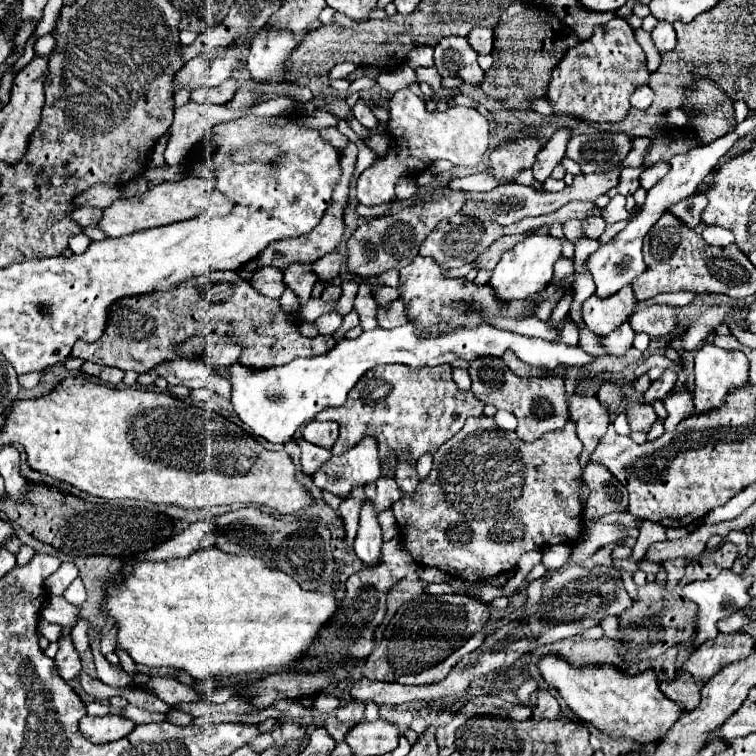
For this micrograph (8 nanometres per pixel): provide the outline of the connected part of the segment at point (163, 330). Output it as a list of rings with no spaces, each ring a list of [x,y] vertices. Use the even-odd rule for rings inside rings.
[[[201,276],[201,282],[199,278],[191,278],[169,292],[151,292],[119,300],[109,314],[101,340],[93,344],[77,342],[77,346],[73,346],[73,356],[85,362],[143,374],[165,360],[183,358],[179,346],[195,334],[203,334],[207,346],[219,344],[221,338],[243,346],[245,352],[241,352],[239,362],[251,370],[281,366],[299,356],[313,358],[335,346],[333,336],[305,338],[299,332],[299,324],[287,320],[287,312],[281,308],[279,300],[259,294],[249,282],[241,278],[235,278],[235,282],[215,282],[211,276]]]

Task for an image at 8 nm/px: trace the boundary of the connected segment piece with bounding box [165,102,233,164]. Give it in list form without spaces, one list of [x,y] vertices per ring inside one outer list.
[[[187,102],[175,108],[175,120],[171,124],[171,138],[165,148],[165,162],[179,164],[191,152],[193,144],[199,142],[205,132],[213,130],[217,124],[231,120],[233,114],[211,104]]]

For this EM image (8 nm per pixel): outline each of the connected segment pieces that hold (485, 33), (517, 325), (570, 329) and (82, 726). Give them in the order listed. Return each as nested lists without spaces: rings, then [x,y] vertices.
[[[473,28],[467,36],[467,42],[479,54],[491,54],[491,50],[493,50],[493,30],[491,28]]]
[[[534,316],[517,321],[508,318],[491,317],[488,322],[502,330],[512,331],[531,338],[543,338],[554,342],[558,338],[558,328],[549,328],[545,322],[537,320]]]
[[[565,324],[565,328],[559,332],[559,340],[561,342],[567,342],[567,344],[571,344],[571,346],[577,346],[577,340],[579,340],[579,332],[577,332],[577,328],[575,328],[575,324]]]
[[[83,716],[79,720],[79,730],[81,734],[93,742],[93,744],[109,744],[115,742],[123,736],[127,736],[135,724],[127,718],[121,716],[103,716],[103,718],[93,718],[93,716]]]

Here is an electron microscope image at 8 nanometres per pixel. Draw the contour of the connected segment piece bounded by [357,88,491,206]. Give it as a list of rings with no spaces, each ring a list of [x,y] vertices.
[[[409,88],[395,92],[389,102],[389,122],[385,134],[393,146],[391,150],[377,158],[357,180],[357,198],[365,206],[387,204],[395,200],[395,184],[403,176],[419,176],[437,160],[451,160],[457,166],[475,168],[483,164],[485,152],[489,150],[489,122],[479,110],[453,106],[447,112],[427,110],[427,102],[413,94]]]

